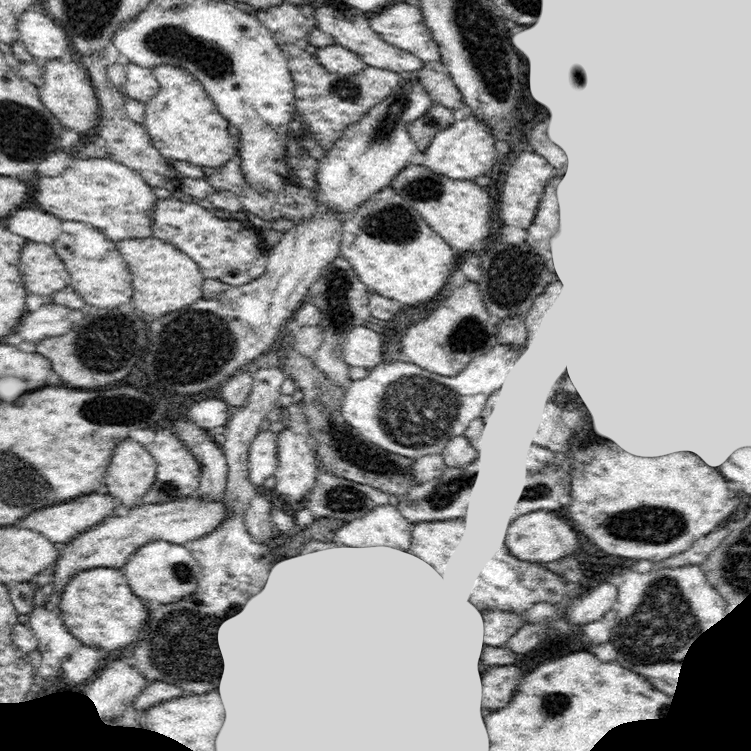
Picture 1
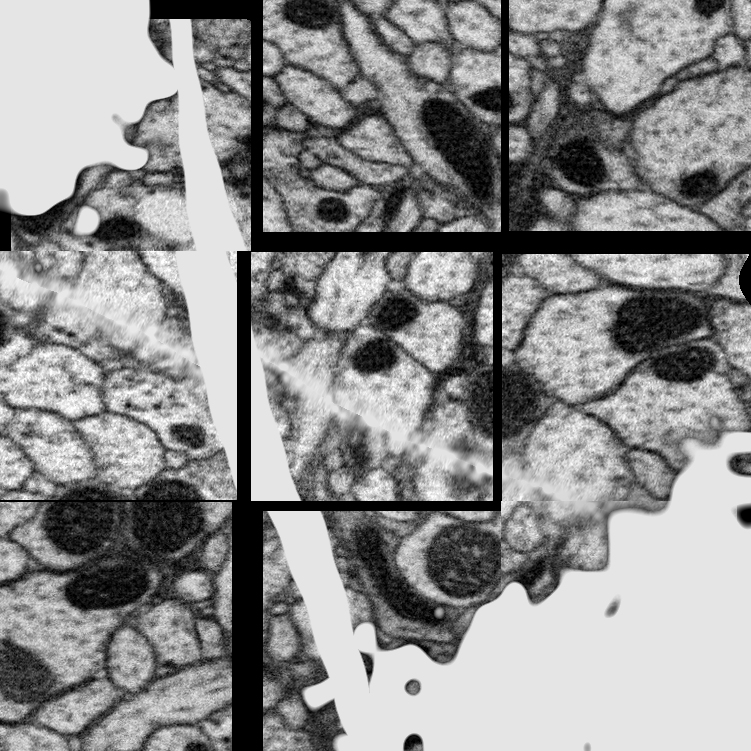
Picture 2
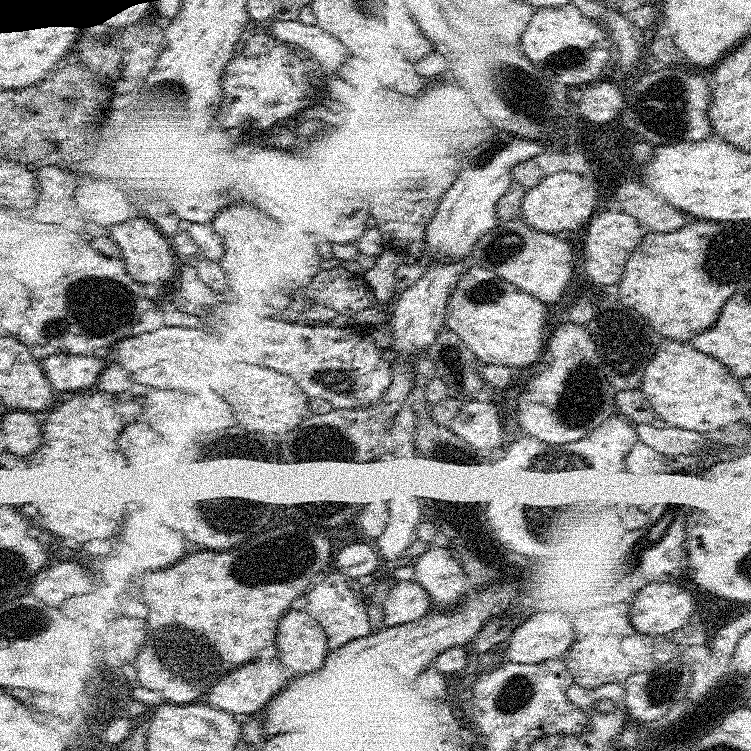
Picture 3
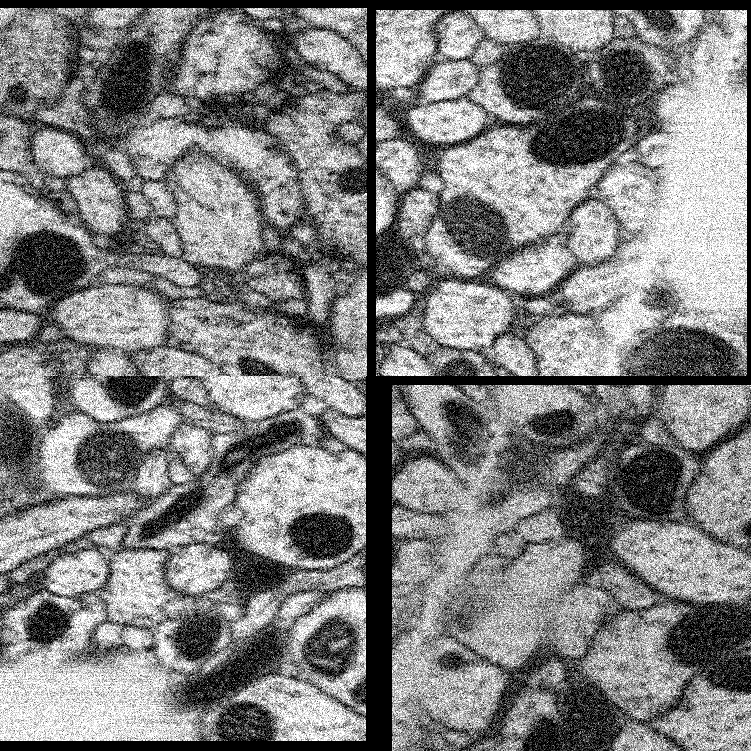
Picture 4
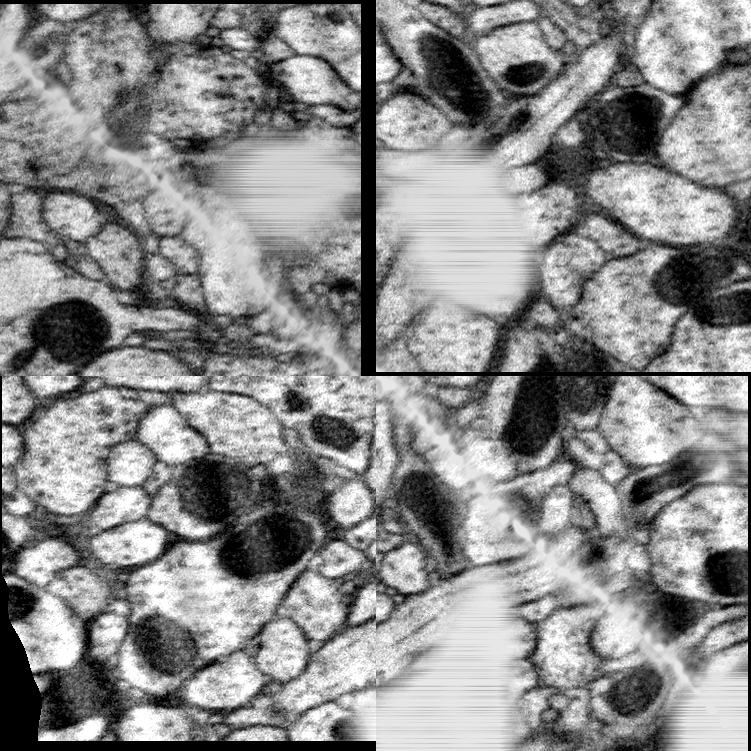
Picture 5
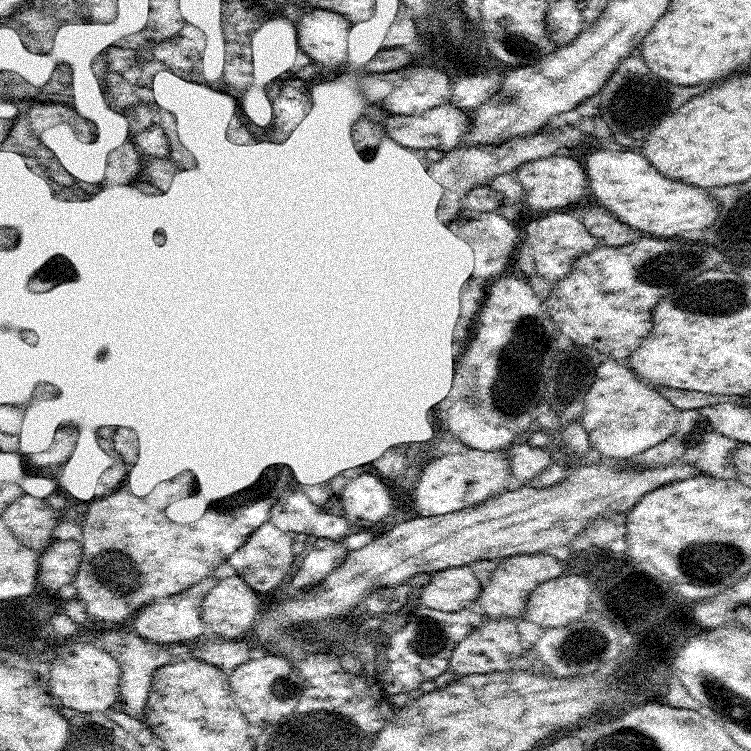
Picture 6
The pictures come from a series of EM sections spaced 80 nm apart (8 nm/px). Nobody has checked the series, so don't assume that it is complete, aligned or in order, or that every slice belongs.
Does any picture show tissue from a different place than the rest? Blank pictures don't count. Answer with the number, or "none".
none

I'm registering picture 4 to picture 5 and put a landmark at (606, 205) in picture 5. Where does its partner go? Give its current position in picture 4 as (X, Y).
(622, 559)

